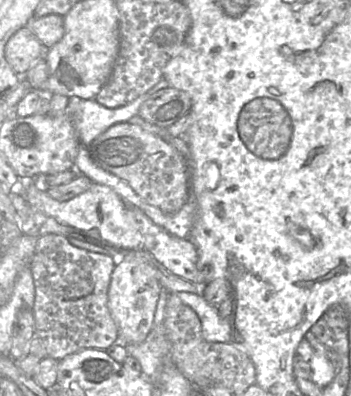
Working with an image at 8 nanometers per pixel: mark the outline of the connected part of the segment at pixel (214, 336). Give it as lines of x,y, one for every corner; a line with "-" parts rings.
177,292
176,295
198,315
202,336
207,342
228,343
232,341
232,331
229,319
219,315
217,307
210,305
202,295
189,292

